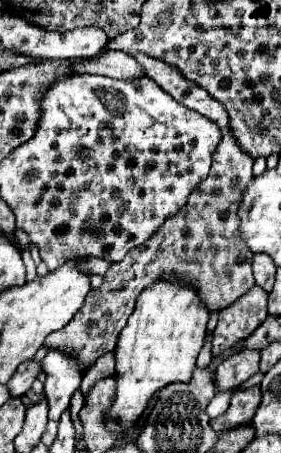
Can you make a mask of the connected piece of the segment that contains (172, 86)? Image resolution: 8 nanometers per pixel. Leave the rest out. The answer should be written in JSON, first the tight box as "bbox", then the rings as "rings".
{"bbox":[45,53,255,371],"rings":[[[143,53],[133,57],[163,91],[173,95],[173,99],[217,123],[227,143],[219,143],[209,175],[195,187],[195,191],[191,191],[183,209],[167,217],[163,227],[159,227],[143,247],[125,255],[123,261],[113,263],[105,275],[105,283],[87,295],[85,305],[75,313],[71,323],[45,339],[45,345],[51,349],[77,353],[83,371],[87,371],[99,355],[115,347],[119,331],[127,325],[127,319],[135,309],[137,295],[155,279],[177,277],[183,283],[193,283],[199,287],[201,299],[211,311],[231,305],[255,285],[251,273],[253,253],[247,251],[247,243],[239,239],[239,199],[243,199],[243,191],[253,179],[253,159],[243,153],[239,143],[235,143],[227,123],[227,109],[217,99],[211,99],[211,95],[197,83],[189,83],[189,79],[173,79],[173,67],[169,63],[151,59]]]}

